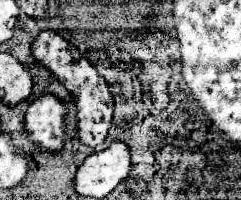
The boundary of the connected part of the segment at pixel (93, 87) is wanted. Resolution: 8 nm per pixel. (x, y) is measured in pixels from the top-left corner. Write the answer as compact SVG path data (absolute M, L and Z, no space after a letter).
M45 30L41 32L33 44L31 44L31 54L35 56L35 60L39 64L43 64L45 68L49 68L51 74L55 74L55 78L69 90L69 92L77 92L75 96L75 118L77 118L77 138L91 148L97 148L105 142L107 138L107 130L113 118L113 96L109 92L107 82L97 74L95 66L89 64L79 50L75 50L75 46L71 46L67 40L63 40L61 34L53 32L53 30Z

